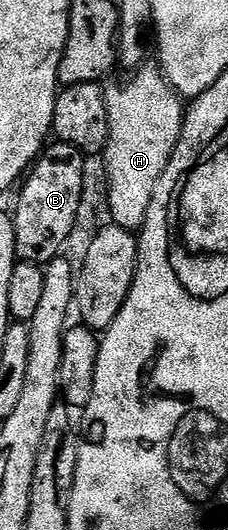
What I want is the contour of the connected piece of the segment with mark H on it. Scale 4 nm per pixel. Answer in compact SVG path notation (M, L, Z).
M152 64L136 70L130 81L105 89L109 138L103 160L109 176L108 220L130 231L140 230L144 225L147 207L151 207L151 195L155 195L163 171L167 171L185 122L186 106L182 98L169 86L160 68Z

